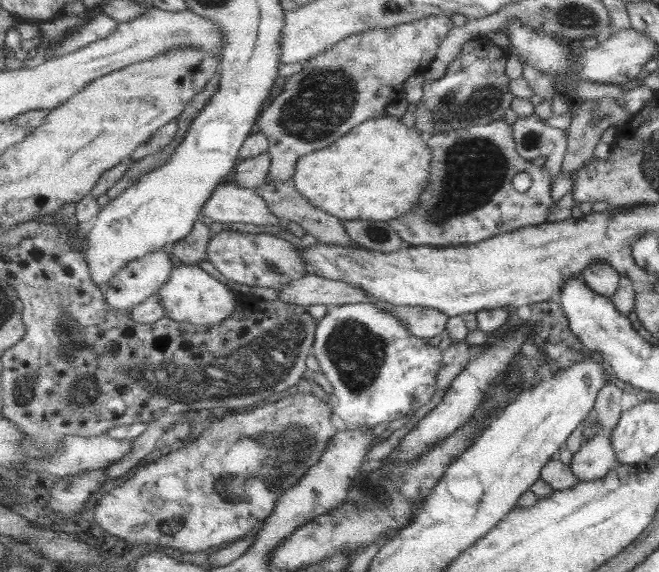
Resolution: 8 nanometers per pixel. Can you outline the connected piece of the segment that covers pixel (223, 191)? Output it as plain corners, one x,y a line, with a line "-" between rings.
231,183
220,184
205,206
204,214
214,222
228,225
244,223
267,227
277,226
282,220
257,190

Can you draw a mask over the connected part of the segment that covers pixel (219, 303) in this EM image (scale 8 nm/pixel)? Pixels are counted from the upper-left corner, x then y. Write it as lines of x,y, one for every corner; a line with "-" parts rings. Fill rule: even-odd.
184,263
176,266
172,278
160,289
168,316
178,322
200,325
218,325
237,311
237,298
224,280
218,280
200,265

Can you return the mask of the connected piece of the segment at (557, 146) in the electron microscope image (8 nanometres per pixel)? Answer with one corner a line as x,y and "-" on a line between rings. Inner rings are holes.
534,113
522,119
519,118
512,126
512,130
515,148
518,155
528,161
532,161
533,159
540,157
546,158
546,163
543,167
550,173
552,182
553,178
561,172
562,162
567,150
566,131
559,130
558,128
551,128

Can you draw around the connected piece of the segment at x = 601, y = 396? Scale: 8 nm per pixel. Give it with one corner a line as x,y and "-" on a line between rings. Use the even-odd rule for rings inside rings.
611,381
603,385
597,394
590,414
598,419
603,432
607,434
617,427
621,412
620,400
626,393

